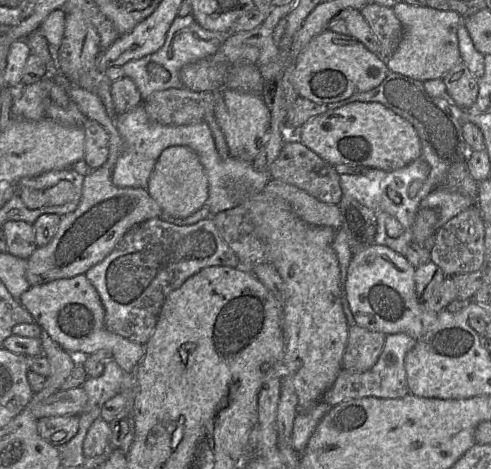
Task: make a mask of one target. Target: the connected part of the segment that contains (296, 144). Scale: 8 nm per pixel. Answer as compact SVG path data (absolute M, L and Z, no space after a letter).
M296 137L284 142L278 158L272 163L269 173L273 179L294 185L321 202L338 205L343 197L340 174L334 166L306 147Z

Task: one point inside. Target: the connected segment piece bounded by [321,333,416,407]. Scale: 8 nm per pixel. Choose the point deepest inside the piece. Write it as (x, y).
(387, 379)

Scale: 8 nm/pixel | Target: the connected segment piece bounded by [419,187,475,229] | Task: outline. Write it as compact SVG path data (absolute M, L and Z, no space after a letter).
M439 187L420 202L419 209L436 209L439 214L437 222L437 229L439 229L451 218L473 206L474 202L474 199L467 195Z

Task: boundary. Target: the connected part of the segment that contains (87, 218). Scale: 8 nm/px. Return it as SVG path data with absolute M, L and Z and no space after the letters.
M76 85L68 86L65 91L81 113L106 130L109 135L109 156L101 167L91 170L85 176L78 207L61 217L53 239L47 245L37 247L27 259L26 279L30 286L85 274L110 254L133 226L158 218L163 213L146 188L117 187L113 184L113 171L122 152L122 137L114 118L108 114L100 98Z

